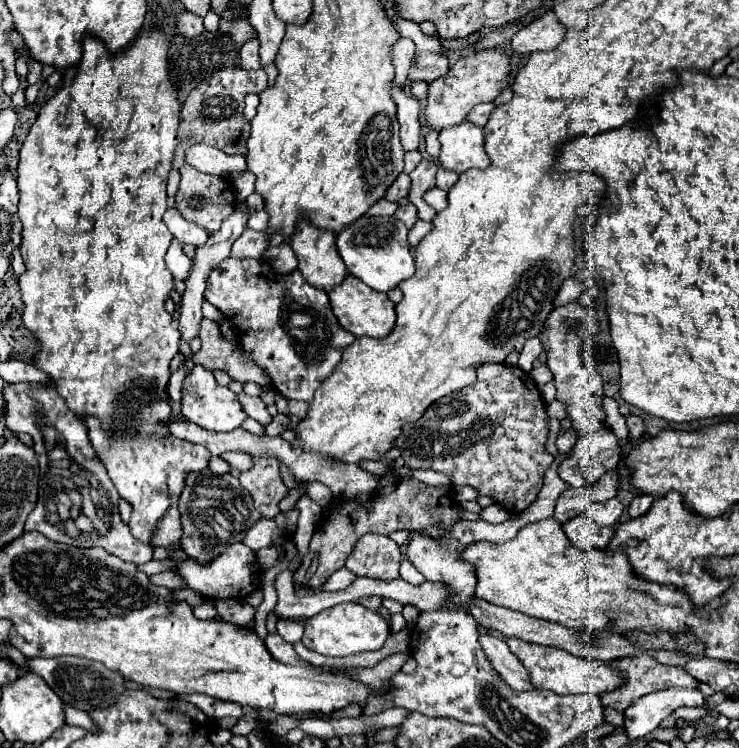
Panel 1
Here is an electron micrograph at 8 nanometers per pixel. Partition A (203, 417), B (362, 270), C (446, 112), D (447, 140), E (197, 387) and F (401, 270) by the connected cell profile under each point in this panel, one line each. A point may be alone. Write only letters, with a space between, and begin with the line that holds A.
A E
B F
C
D

